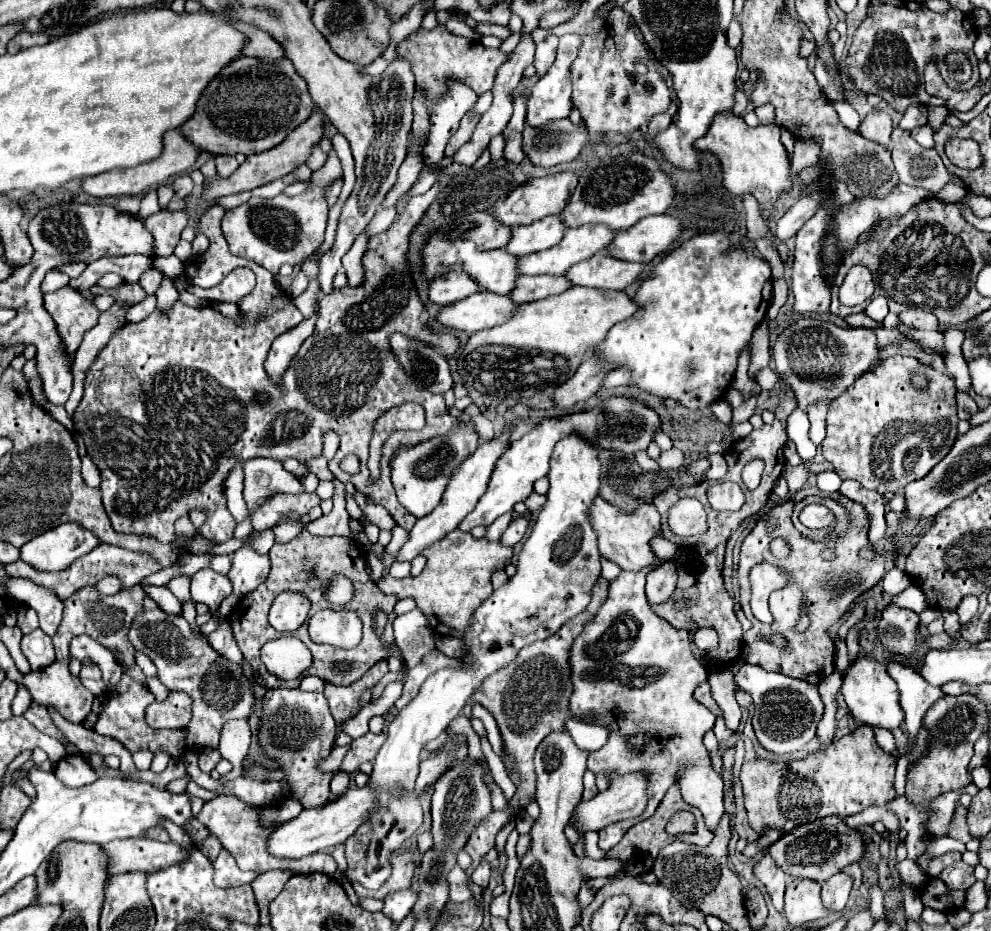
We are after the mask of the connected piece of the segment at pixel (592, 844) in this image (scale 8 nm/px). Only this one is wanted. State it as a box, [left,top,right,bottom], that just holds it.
[586,834,608,858]

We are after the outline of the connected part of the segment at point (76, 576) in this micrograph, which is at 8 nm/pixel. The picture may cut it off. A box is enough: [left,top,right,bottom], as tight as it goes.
[4,544,160,600]

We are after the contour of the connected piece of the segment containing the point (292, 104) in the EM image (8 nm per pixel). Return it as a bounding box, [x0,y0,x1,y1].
[180,56,314,154]

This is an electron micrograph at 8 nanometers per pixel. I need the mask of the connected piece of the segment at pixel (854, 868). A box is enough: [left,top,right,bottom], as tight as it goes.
[841,862,862,889]

